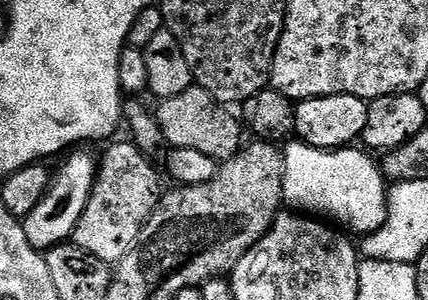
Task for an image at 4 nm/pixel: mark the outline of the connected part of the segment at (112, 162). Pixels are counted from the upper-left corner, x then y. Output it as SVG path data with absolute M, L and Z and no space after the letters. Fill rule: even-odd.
M133 142L113 144L109 145L111 148L103 154L102 160L100 156L97 161L98 173L94 176L92 194L72 237L72 243L80 250L111 266L130 253L160 199L158 172L146 161L149 159L144 153Z

